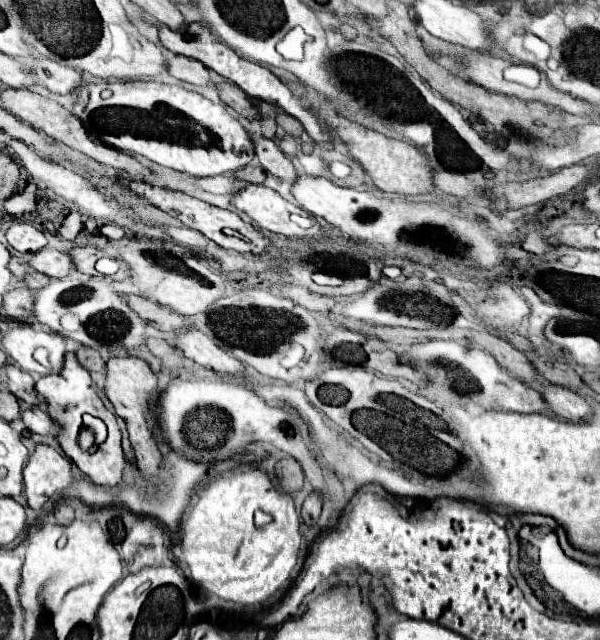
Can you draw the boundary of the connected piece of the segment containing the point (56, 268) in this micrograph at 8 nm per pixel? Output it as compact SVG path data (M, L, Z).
M40 251L40 255L34 253L30 263L36 271L46 273L50 277L64 277L64 273L70 273L74 267L74 263L70 261L70 255L64 257L64 253L60 253L60 251L54 251L54 255L48 255L48 257L42 251Z

